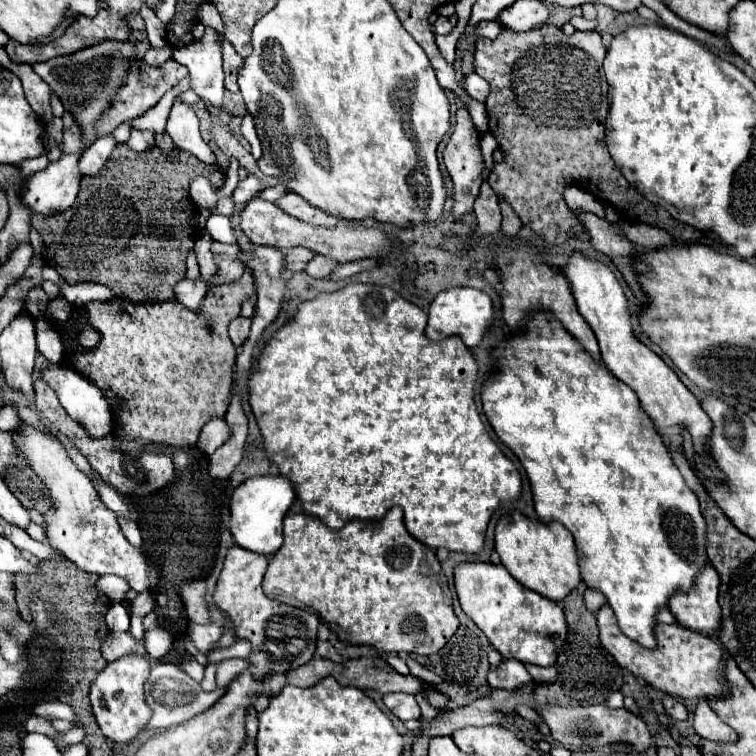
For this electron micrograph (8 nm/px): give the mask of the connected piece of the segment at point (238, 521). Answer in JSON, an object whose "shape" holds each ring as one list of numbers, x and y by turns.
{"shape":[[254,476,242,482,230,500,230,534,234,544,256,554,272,556,282,546,282,520,294,498,292,482,282,476]]}

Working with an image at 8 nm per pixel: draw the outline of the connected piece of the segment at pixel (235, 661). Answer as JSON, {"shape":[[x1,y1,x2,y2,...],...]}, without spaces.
{"shape":[[232,658,221,661,216,671,217,687,226,688,242,670,249,666,250,663,246,659]]}

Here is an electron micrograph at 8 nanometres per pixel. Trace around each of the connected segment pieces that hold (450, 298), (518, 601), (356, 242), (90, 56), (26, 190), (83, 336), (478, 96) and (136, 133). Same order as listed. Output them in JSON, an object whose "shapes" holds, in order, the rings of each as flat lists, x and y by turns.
{"shapes":[[[450,288,434,298,428,310,428,326,424,334,430,340,444,340,448,336,460,336,462,342,468,348,474,348,480,344,480,340,486,334,488,324,492,322,492,302,488,294,476,290,476,288]],[[462,562,454,568,454,586,462,610,488,636,504,658,518,658,536,666,552,666,566,640,566,618,554,600,528,590,502,564]],[[252,198,246,208,240,212,240,224,238,228,248,236,252,244,258,246,272,246,278,250,294,248,294,246,306,246,314,254,332,258,340,264,360,260,360,258,370,258,380,252,388,252,392,248,392,240,386,238,386,234,378,228,362,228,362,226,340,226,340,228,320,228,320,226,310,226,306,222,298,222,296,218,290,218,288,214,282,214,274,202,264,202,260,198]],[[104,40,96,46,78,50,70,56,58,56,54,60,38,62,34,64,34,72,52,88,52,92,62,100,64,108,76,116,76,122,84,126,84,134,94,142,94,124,110,104,112,94,122,86,122,80,126,80,126,62,132,62,136,58,134,44,130,42,112,42]],[[64,154,46,170,28,176,22,186,22,204,46,216,66,210,74,202,82,178,78,158,80,154]],[[88,328,88,330,82,330,76,334,76,342,84,348,94,348,100,342,100,334,94,328]],[[468,74,468,76,464,76,464,84,462,84,464,88,466,88,466,92,468,92,468,96,472,96,474,100,478,100,478,102,486,102,486,98,488,98,488,84,478,76,478,74]],[[130,128,130,140,128,140,128,146,132,146,132,150,142,152,142,150,148,146,148,142,152,142,152,140,154,140,154,132]]]}

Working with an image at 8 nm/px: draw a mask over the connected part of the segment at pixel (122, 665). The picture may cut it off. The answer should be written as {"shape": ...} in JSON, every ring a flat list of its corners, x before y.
{"shape":[[132,654,130,658,120,658,118,662,108,664,102,674,98,674,90,690,92,710,102,734,120,748,132,744,144,732,144,726,152,716,152,710,144,700,144,682,148,678,148,672,150,662]]}

